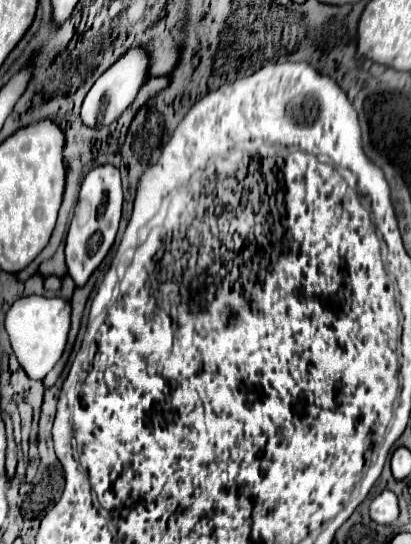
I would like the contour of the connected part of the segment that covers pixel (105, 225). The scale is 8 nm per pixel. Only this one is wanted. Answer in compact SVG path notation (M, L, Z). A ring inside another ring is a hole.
M96 165L82 181L78 205L74 211L74 219L70 223L68 235L66 235L66 265L68 265L68 275L74 279L78 287L82 287L94 269L102 263L106 253L110 251L118 223L120 223L120 213L122 213L122 179L120 171L114 165ZM104 203L104 215L98 217L98 207Z

